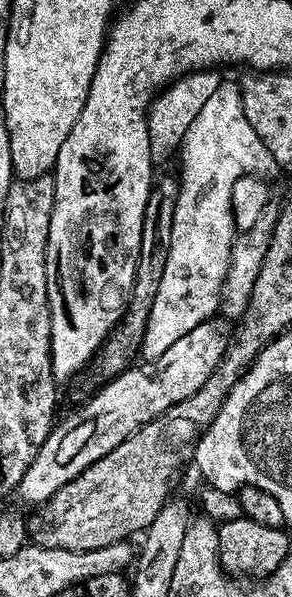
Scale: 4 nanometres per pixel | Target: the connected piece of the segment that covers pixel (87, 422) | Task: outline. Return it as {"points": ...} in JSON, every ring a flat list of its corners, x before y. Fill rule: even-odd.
{"points":[[216,321,198,324,198,328,190,328,186,336,174,340,174,344,170,344,170,348,166,348,166,352,151,363,149,374,140,364,133,364,118,377,107,379,101,385,104,387,81,410,74,411,69,418,61,417,48,433,42,448,38,448,38,456,34,456,30,468,26,468,18,494,32,508,39,508,43,502,50,500,50,496,54,496,54,492,58,492,58,488,82,476,90,464,102,460,106,452,114,452,114,448,138,432,138,428,150,424,150,420,162,416,174,408,174,404,194,396,194,392,198,392,198,388,202,388,202,384,206,384,218,368,230,341,229,331,224,331,225,323]]}

